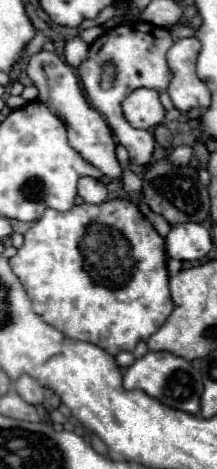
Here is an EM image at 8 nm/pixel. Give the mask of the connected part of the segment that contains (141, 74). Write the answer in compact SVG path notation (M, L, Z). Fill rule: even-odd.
M137 20L137 22L125 22L119 24L111 30L107 30L103 36L99 36L91 46L89 46L89 56L87 60L79 66L79 76L83 82L83 88L91 100L91 104L105 114L115 140L127 148L129 158L133 164L139 166L147 166L153 158L153 148L155 148L155 138L153 134L149 134L147 130L139 130L133 128L121 112L121 102L127 94L131 94L137 88L146 87L162 92L167 90L167 82L171 78L171 72L167 70L167 62L165 62L165 54L167 50L173 46L173 36L169 34L167 28L159 28L153 26L149 22ZM107 66L111 66L113 70L117 70L117 76L113 76L113 84L111 88L103 90L101 88L101 76L107 70Z

